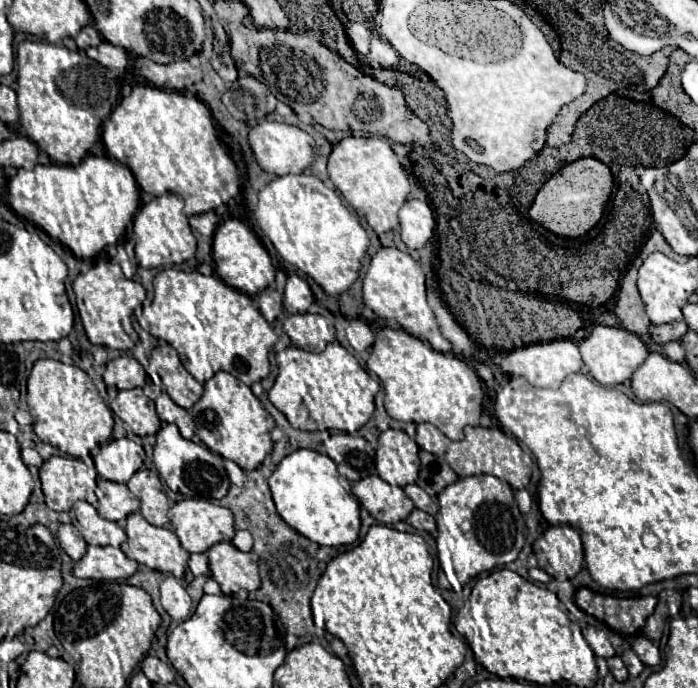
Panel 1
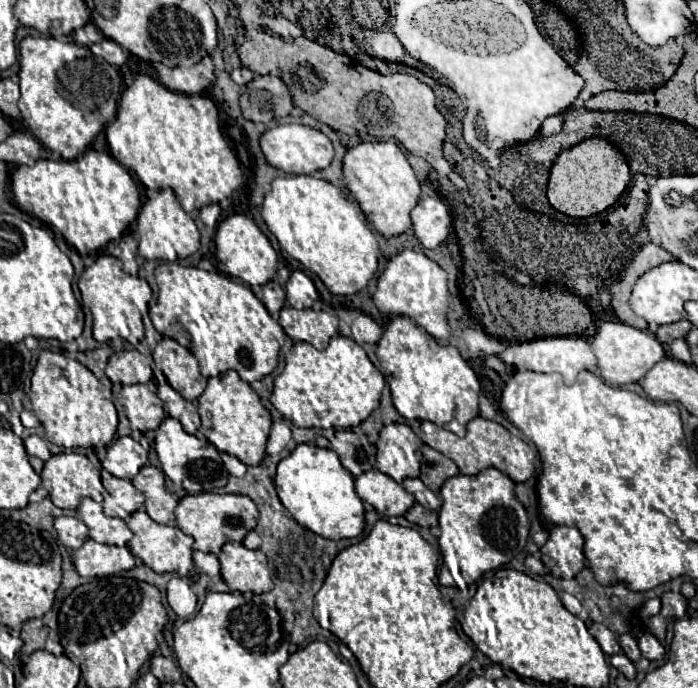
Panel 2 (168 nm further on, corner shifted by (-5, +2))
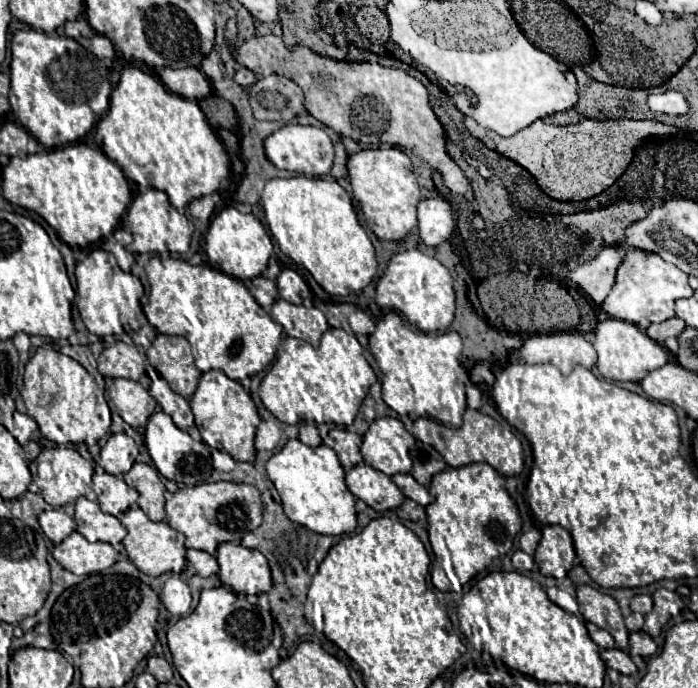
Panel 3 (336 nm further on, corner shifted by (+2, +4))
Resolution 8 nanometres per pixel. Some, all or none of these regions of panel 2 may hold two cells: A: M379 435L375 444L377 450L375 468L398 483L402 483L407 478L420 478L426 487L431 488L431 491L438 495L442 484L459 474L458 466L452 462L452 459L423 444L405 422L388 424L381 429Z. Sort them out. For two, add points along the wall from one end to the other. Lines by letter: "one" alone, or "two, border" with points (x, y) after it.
A: two, border (423, 444), (420, 447), (419, 477)

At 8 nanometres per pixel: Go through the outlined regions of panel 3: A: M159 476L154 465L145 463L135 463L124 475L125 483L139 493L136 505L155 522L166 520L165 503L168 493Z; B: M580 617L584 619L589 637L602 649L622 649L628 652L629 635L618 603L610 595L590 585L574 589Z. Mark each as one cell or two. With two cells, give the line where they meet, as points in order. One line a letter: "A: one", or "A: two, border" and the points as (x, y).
A: one
B: two, border (586, 622), (593, 622), (603, 628), (616, 645)

